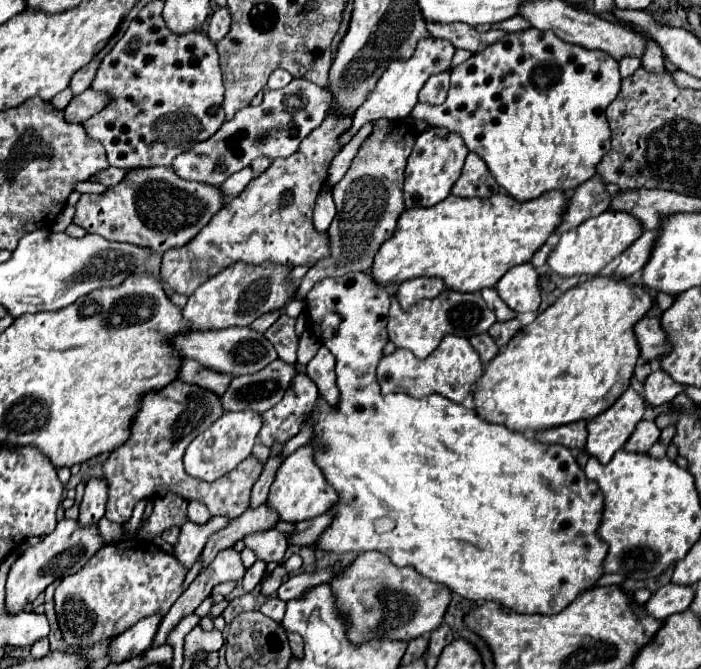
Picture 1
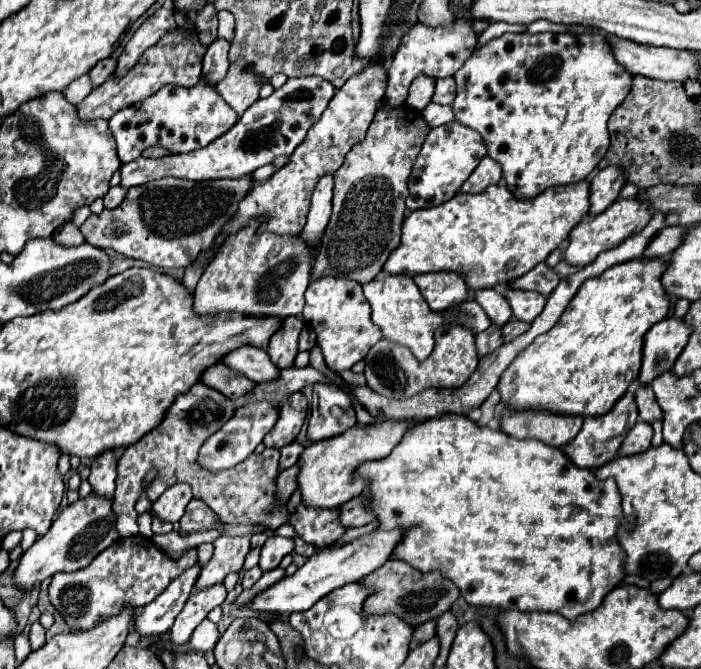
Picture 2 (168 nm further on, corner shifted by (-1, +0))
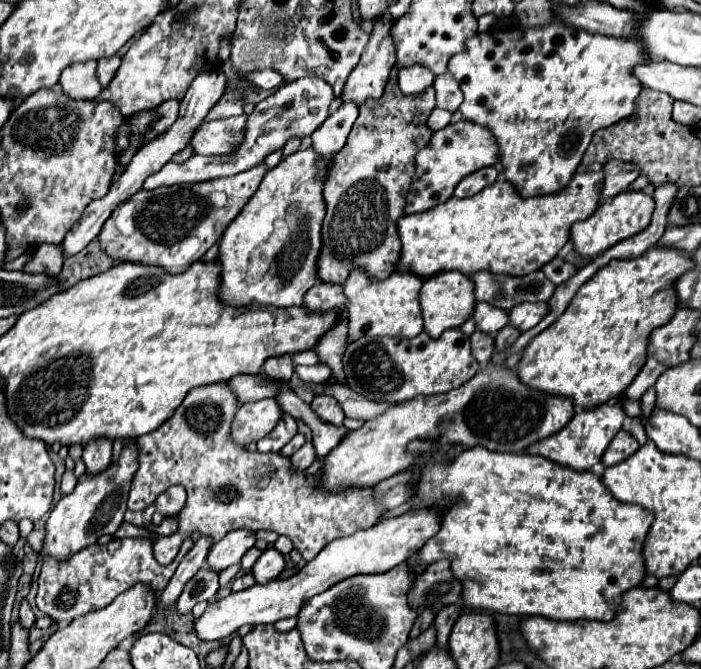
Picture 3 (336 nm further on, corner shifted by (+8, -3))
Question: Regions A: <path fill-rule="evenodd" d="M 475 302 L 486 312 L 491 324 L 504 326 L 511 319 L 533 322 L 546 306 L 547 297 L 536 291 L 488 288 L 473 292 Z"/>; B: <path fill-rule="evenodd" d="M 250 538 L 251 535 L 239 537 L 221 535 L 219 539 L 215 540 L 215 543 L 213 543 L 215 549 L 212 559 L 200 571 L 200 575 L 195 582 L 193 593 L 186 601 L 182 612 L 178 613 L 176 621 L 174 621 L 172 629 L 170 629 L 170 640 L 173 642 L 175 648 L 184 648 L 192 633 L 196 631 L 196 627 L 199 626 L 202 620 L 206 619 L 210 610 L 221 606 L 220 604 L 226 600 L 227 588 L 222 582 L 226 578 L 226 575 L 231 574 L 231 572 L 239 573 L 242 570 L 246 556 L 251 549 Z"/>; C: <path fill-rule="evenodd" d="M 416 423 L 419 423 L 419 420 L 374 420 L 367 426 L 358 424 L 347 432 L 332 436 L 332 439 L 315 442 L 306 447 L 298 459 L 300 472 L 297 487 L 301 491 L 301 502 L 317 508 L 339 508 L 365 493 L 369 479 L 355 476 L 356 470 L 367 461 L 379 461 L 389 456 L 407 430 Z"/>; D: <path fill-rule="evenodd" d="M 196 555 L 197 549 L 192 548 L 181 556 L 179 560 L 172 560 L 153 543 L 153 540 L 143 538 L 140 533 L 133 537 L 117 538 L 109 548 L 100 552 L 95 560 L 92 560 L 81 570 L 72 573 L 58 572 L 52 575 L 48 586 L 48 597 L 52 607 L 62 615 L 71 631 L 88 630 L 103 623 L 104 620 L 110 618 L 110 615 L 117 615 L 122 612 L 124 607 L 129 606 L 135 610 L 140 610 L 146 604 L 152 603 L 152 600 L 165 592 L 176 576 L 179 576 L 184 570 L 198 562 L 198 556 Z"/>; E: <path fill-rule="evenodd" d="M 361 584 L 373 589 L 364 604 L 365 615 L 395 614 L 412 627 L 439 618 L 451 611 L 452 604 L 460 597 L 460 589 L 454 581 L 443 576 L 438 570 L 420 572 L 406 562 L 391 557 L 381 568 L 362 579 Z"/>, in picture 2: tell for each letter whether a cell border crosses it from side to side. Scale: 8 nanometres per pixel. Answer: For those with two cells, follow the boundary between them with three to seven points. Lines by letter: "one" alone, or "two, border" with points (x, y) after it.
A: two, border (504, 290), (504, 297), (509, 303), (514, 317)
B: two, border (221, 583), (213, 583), (207, 587), (194, 590)
C: one
D: one
E: one

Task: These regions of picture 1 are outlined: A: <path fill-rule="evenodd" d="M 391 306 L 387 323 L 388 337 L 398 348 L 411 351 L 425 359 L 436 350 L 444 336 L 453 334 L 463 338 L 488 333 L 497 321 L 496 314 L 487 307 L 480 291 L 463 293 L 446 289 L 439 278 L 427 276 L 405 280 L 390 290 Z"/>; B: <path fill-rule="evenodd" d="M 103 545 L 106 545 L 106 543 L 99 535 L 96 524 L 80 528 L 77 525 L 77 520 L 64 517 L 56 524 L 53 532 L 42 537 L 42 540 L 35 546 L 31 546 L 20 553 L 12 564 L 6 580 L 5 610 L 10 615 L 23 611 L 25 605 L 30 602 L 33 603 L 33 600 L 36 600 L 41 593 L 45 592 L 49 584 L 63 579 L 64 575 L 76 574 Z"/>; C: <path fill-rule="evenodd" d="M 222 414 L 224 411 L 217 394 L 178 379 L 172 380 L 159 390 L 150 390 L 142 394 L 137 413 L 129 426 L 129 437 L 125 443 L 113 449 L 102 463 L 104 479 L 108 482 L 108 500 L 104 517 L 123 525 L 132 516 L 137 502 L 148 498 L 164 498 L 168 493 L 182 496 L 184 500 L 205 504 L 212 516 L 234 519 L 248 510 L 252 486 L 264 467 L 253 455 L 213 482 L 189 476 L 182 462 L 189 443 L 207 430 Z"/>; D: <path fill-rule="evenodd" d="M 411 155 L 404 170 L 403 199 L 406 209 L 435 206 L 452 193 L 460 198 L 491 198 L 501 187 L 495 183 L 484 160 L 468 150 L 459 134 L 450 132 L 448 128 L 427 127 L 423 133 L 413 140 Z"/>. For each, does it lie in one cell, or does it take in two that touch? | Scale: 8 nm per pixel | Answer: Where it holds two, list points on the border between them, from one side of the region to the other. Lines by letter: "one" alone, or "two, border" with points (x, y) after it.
A: two, border (445, 289), (432, 298), (417, 300), (407, 309), (398, 304), (394, 290)
B: one
C: one
D: two, border (469, 150), (460, 174), (451, 186), (451, 192)

